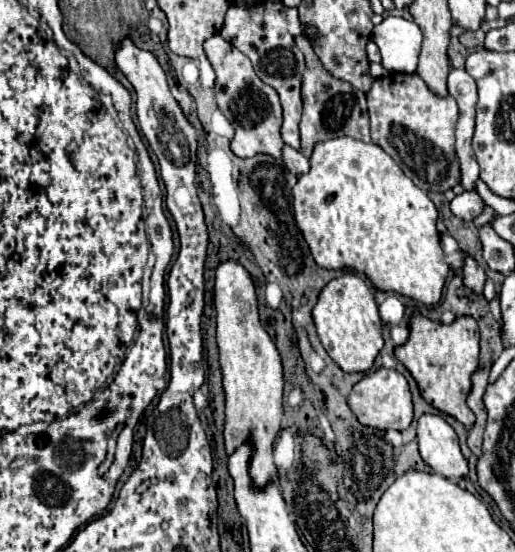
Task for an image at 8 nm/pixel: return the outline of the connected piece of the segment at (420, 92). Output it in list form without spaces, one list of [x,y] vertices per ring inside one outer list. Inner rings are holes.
[[[395,72],[373,82],[367,94],[367,104],[373,142],[401,166],[415,186],[425,192],[447,192],[461,182],[459,158],[455,154],[455,126],[459,110],[451,94],[437,96],[417,72]]]

